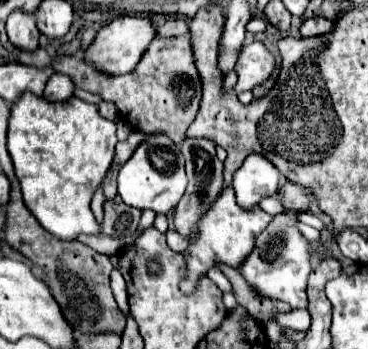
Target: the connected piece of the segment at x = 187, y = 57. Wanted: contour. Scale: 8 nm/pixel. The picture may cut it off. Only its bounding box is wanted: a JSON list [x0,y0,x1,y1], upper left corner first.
[17,36,202,144]

